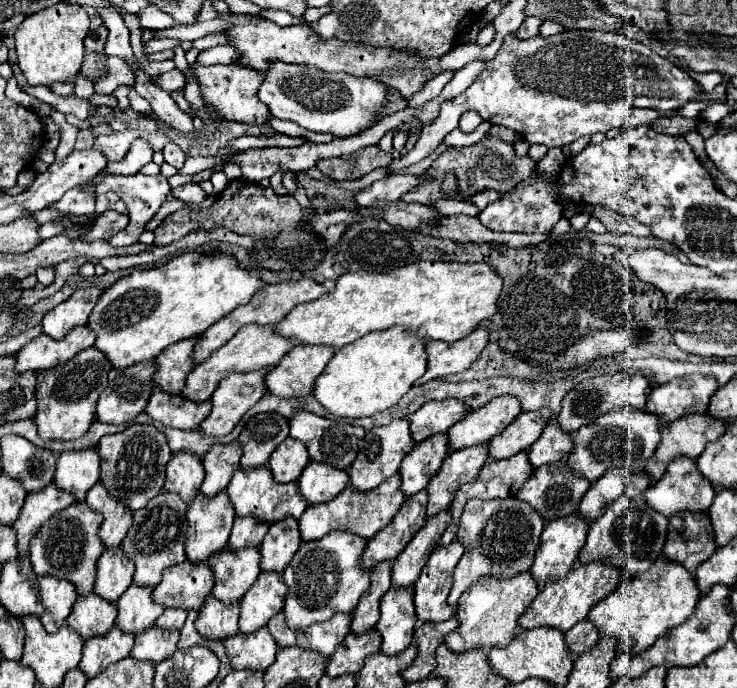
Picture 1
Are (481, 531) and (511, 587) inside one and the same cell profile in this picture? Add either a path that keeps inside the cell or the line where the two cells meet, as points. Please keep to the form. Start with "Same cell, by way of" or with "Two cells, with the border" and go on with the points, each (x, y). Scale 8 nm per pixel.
Two cells, with the border (457, 605), (464, 592), (471, 589), (473, 585), (476, 585), (480, 578), (487, 576), (511, 578), (525, 571), (530, 571)

